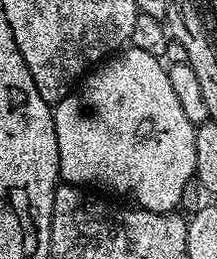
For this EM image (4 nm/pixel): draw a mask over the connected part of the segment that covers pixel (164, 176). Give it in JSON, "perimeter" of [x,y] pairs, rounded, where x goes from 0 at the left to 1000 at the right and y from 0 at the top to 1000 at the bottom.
{"perimeter":[[[585,181],[433,255],[378,301],[373,324],[332,340],[309,375],[281,382],[272,402],[249,409],[263,583],[272,587],[272,676],[304,710],[369,722],[461,714],[465,726],[498,730],[512,745],[553,745],[558,757],[590,761],[604,772],[590,780],[618,784],[636,803],[682,807],[710,822],[797,822],[829,803],[825,788],[839,784],[843,757],[862,745],[862,710],[885,710],[899,680],[908,579],[889,568],[889,537],[899,533],[903,486],[853,448],[853,425],[839,421],[834,394],[816,382],[816,363],[797,355],[797,336],[779,320],[770,274],[774,255],[737,224],[687,212],[687,197]]]}

